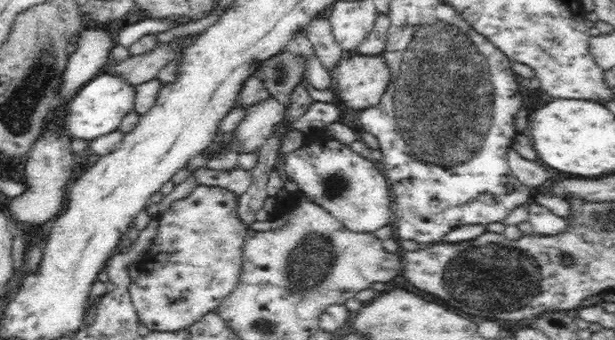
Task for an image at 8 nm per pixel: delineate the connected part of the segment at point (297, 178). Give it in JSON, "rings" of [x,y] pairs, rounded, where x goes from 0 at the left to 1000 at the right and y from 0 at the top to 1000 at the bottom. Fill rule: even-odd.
{"rings":[[[522,394],[522,418],[512,412],[509,424],[499,424],[467,453],[460,506],[467,512],[470,532],[486,544],[485,565],[491,576],[527,612],[571,682],[610,682],[636,653],[639,576],[624,509],[607,485],[607,471],[593,468],[576,447],[566,424],[551,418],[532,394]]]}

